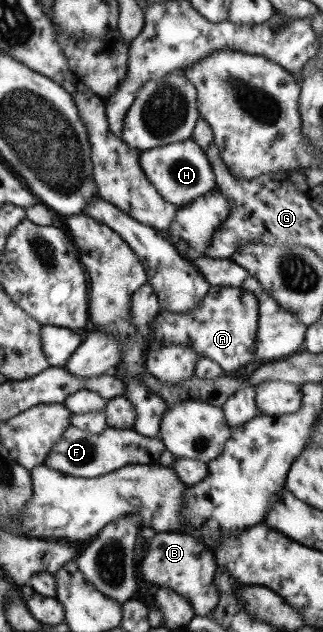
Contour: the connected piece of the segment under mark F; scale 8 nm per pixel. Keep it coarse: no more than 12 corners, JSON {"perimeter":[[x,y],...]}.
{"perimeter":[[69,426],[44,464],[95,479],[127,465],[157,464],[159,437],[108,426]]}

